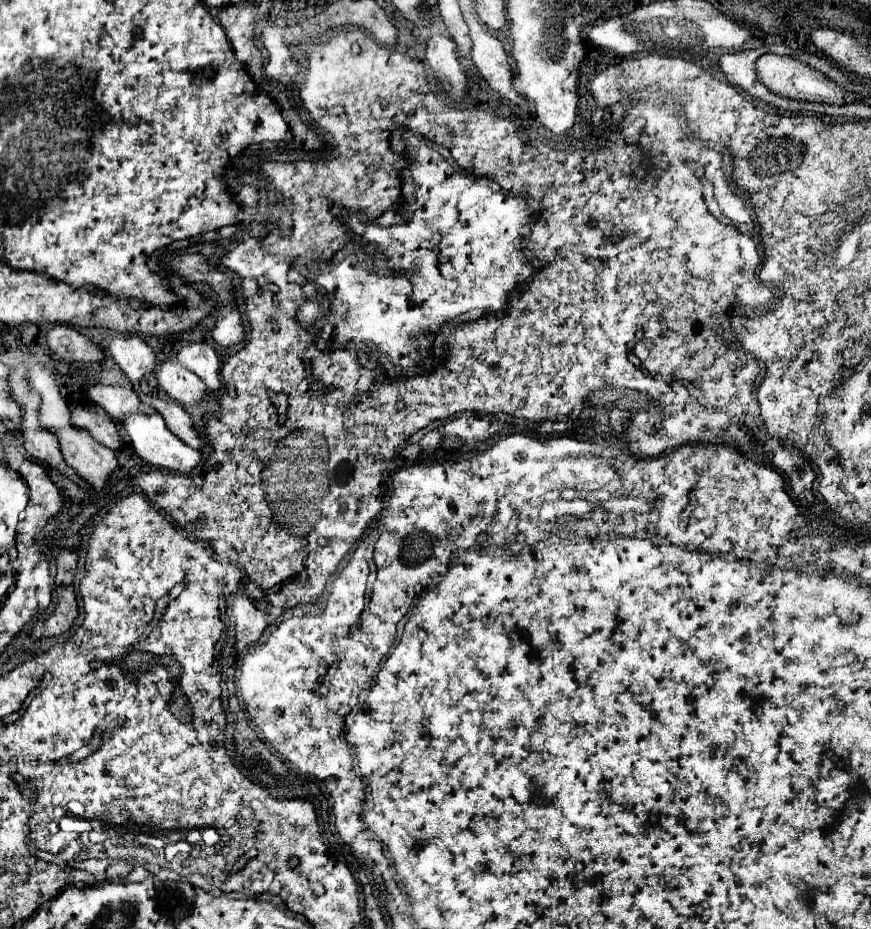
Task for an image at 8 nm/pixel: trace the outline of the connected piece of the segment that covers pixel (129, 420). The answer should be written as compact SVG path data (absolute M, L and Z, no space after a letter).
M129 413L121 421L123 429L127 431L133 449L141 459L147 463L159 467L159 469L173 469L181 473L189 473L201 459L201 453L189 445L185 445L181 439L177 439L165 425L163 417L159 413Z

